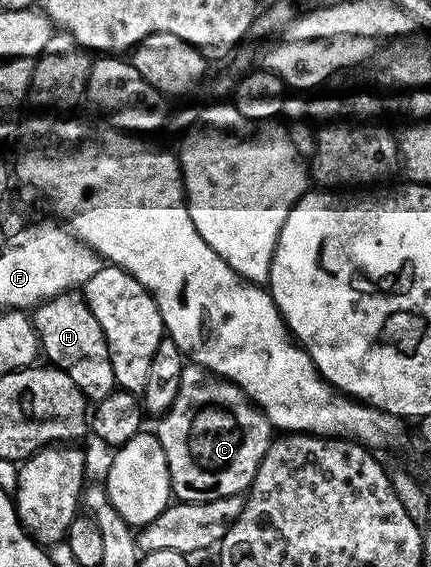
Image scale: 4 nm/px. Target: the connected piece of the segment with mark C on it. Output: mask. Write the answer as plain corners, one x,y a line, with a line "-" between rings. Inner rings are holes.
190,363
189,365
183,366
182,372
180,373
180,389
178,390
176,401
172,401
170,408
160,416
157,423
158,428
156,428
156,434
160,445
163,446
164,454
167,457
173,498
180,503
216,501
220,497
232,497
233,495
242,495
243,493
249,492
252,481
256,477
256,469
260,469
260,461
264,461
264,453
270,448
272,442
272,428
266,414
234,383
230,383
227,379
222,379
218,375
213,375
212,372
204,369
198,363

